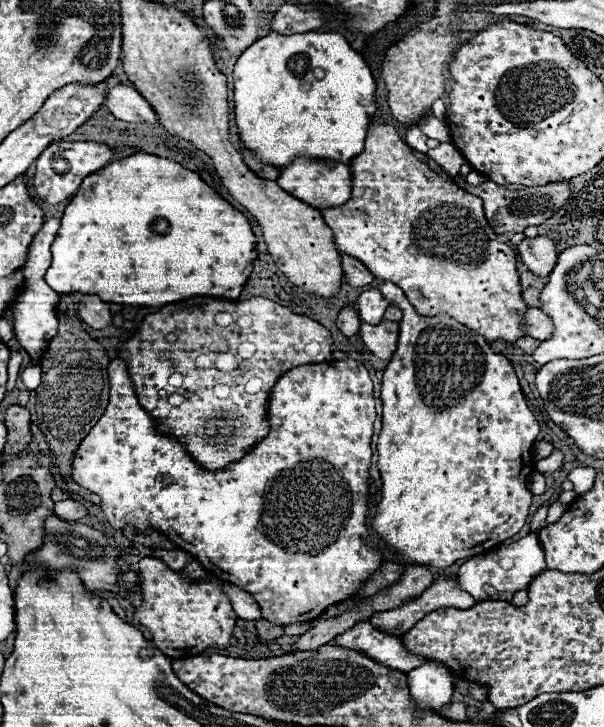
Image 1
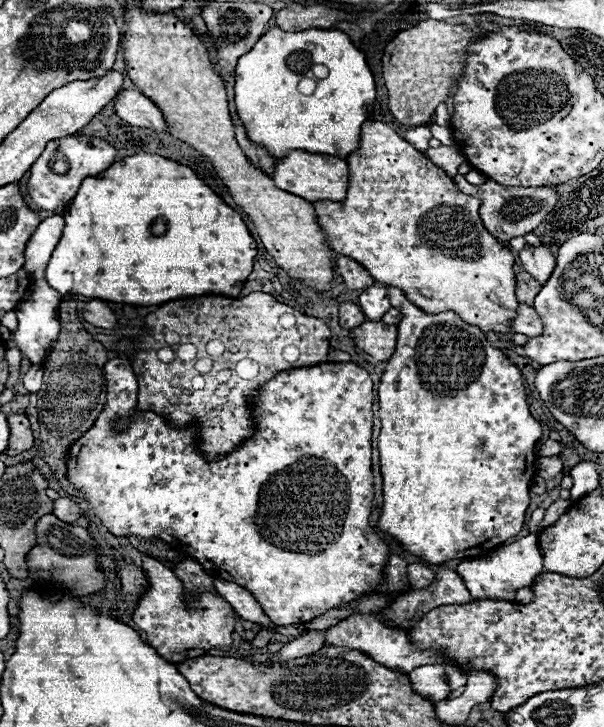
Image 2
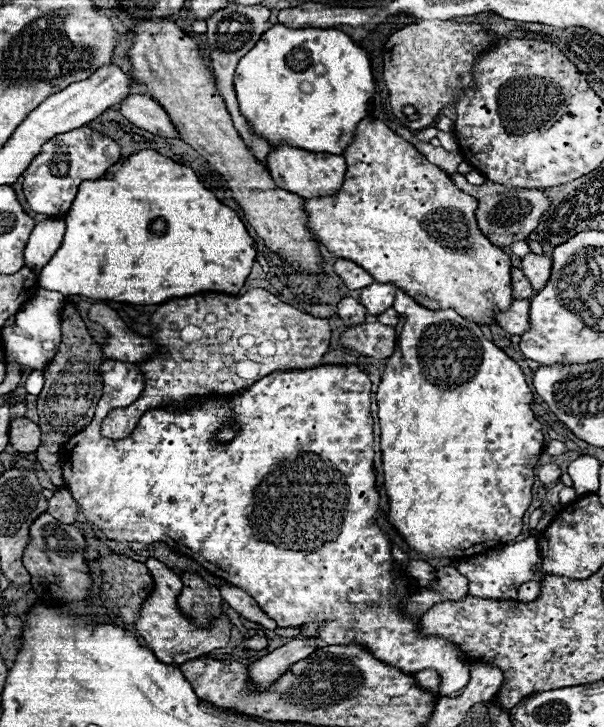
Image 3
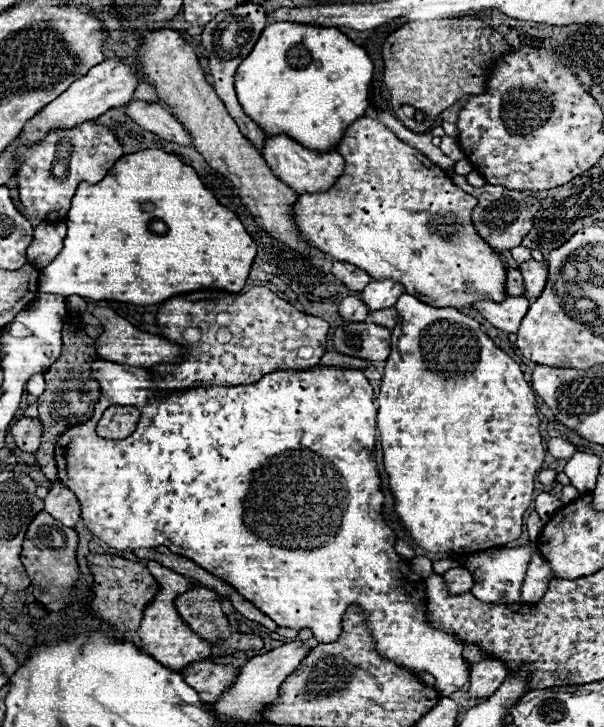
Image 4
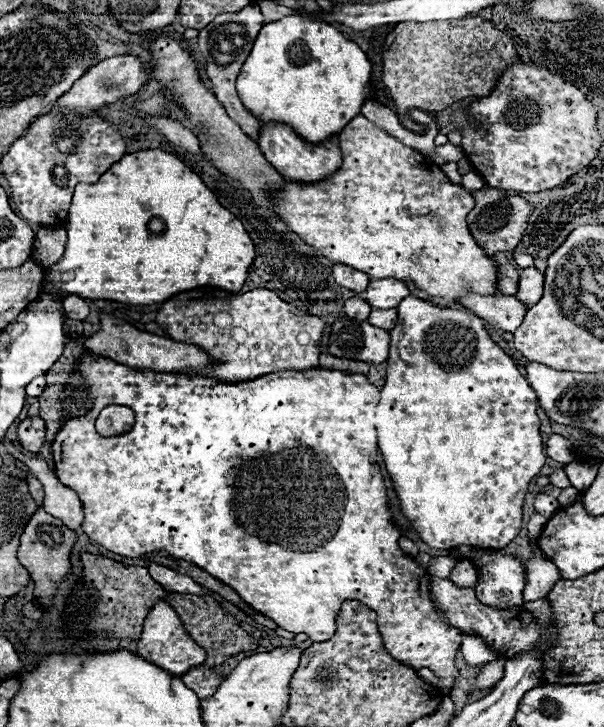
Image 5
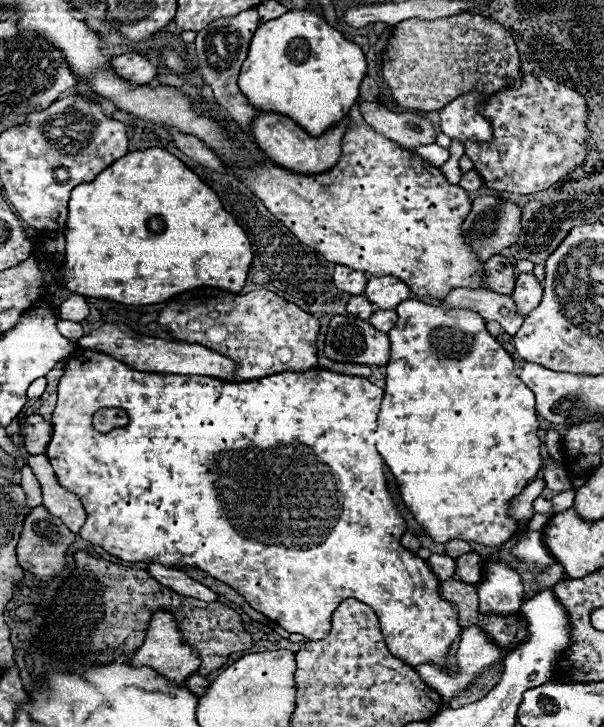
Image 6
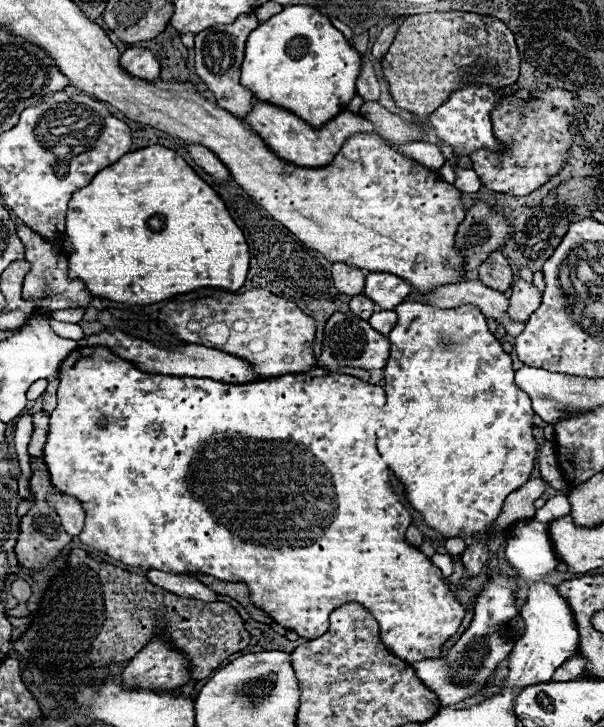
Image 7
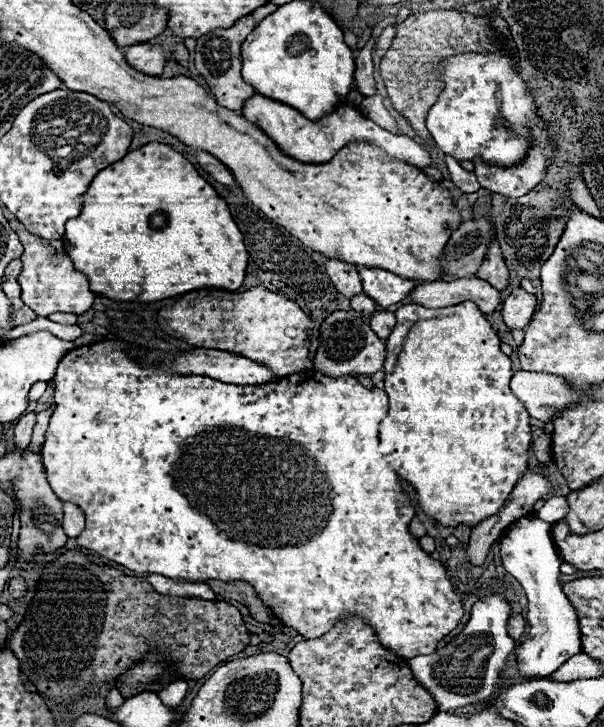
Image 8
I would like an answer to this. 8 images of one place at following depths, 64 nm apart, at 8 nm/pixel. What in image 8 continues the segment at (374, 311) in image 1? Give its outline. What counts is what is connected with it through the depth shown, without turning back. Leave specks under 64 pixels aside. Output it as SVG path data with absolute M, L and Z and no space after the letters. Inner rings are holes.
M356 266L356 270L362 278L364 294L372 296L384 308L404 300L408 296L408 290L412 290L412 286L416 286L416 282L402 278L402 276L396 276L388 270L382 270L382 268Z

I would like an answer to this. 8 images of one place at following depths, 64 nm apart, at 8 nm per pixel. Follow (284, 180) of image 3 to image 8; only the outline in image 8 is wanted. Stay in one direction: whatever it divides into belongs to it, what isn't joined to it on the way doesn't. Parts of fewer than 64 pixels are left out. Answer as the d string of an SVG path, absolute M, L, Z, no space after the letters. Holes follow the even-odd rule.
M254 94L248 100L244 100L242 116L256 126L260 126L278 146L284 150L284 154L300 160L300 162L326 162L330 160L340 148L344 148L350 142L370 142L378 146L384 154L388 154L394 160L412 164L416 168L424 168L432 164L432 152L424 148L422 144L416 144L412 138L402 134L392 134L380 126L376 126L370 118L362 116L362 112L356 106L348 106L346 102L340 102L332 112L318 120L308 120L304 114L294 110L292 106L286 106L282 102L270 100L262 94Z

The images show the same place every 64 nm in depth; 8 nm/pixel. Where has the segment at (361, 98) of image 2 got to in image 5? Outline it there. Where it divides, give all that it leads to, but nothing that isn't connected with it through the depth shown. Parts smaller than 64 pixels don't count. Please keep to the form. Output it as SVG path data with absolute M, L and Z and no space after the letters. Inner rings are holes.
M292 14L260 28L252 52L238 74L236 90L244 106L248 106L252 114L258 114L262 122L284 122L290 124L300 136L308 138L308 142L324 142L324 138L338 134L360 112L360 106L366 100L364 88L368 84L370 70L372 64L360 46L346 40L334 26L312 16Z

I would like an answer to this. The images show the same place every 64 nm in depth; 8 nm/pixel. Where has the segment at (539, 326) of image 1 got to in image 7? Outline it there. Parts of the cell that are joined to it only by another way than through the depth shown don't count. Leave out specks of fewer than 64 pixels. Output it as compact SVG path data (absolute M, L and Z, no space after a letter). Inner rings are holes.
M460 280L454 284L444 284L434 288L432 292L422 294L424 304L434 306L434 308L456 308L462 304L474 304L486 318L494 318L504 324L510 336L520 336L524 326L518 322L510 322L506 318L504 308L508 308L508 298L482 284L480 280Z

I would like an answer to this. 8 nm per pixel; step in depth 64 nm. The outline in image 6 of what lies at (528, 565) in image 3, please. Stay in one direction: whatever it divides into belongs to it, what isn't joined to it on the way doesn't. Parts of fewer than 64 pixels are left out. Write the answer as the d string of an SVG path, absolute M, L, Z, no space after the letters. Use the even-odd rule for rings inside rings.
M486 560L484 578L478 586L480 614L516 614L522 604L522 594L520 576L512 568Z

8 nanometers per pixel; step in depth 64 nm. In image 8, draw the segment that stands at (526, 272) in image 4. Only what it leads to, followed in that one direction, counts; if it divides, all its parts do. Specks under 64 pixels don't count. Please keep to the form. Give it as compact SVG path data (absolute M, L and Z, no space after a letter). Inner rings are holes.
M516 288L506 300L502 308L502 318L508 330L520 330L530 324L532 312L536 308L536 296L524 292L522 288Z

